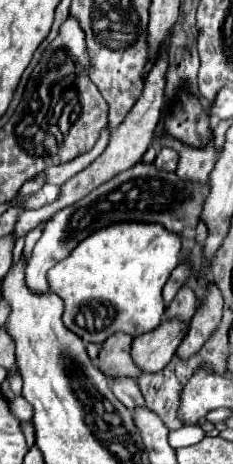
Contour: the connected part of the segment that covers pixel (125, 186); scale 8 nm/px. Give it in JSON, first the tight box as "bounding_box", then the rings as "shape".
{"bounding_box":[26,163,210,291],"shape":[[[136,163],[130,171],[116,175],[112,181],[94,189],[82,201],[56,213],[44,225],[42,237],[38,239],[32,259],[26,267],[26,287],[30,287],[30,291],[48,291],[48,279],[46,279],[48,269],[54,267],[58,261],[66,259],[70,251],[78,243],[82,243],[82,239],[86,239],[88,235],[92,235],[102,227],[114,223],[130,223],[130,221],[160,223],[172,233],[182,233],[188,227],[196,227],[208,191],[210,191],[208,185],[186,183],[178,179],[176,173],[166,173],[166,171],[158,171],[154,165]]]}

